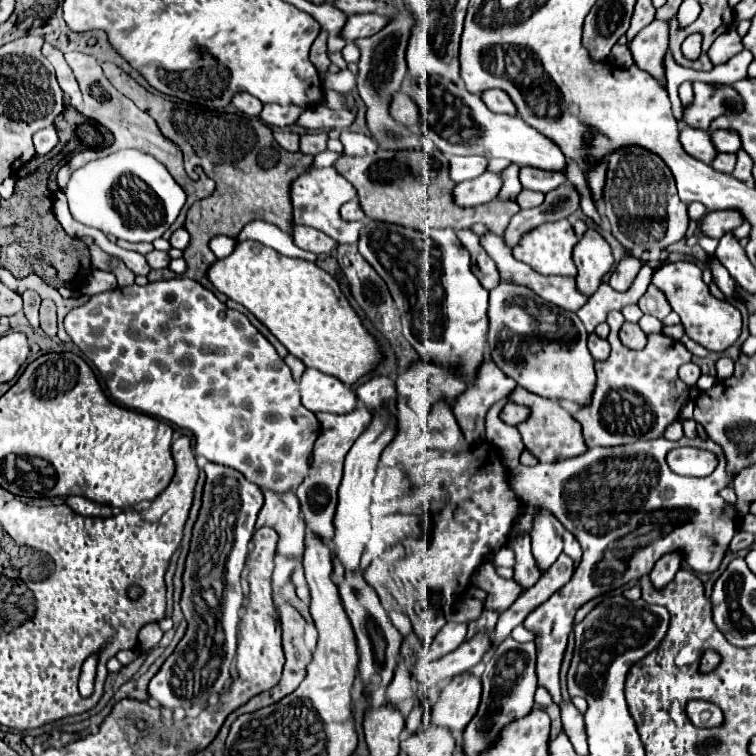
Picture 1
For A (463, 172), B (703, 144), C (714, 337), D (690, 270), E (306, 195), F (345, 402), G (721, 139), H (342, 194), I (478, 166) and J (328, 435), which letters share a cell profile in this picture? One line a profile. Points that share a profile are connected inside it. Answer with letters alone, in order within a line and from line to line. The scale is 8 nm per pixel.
A I
B
C D
E H
F
G
J

